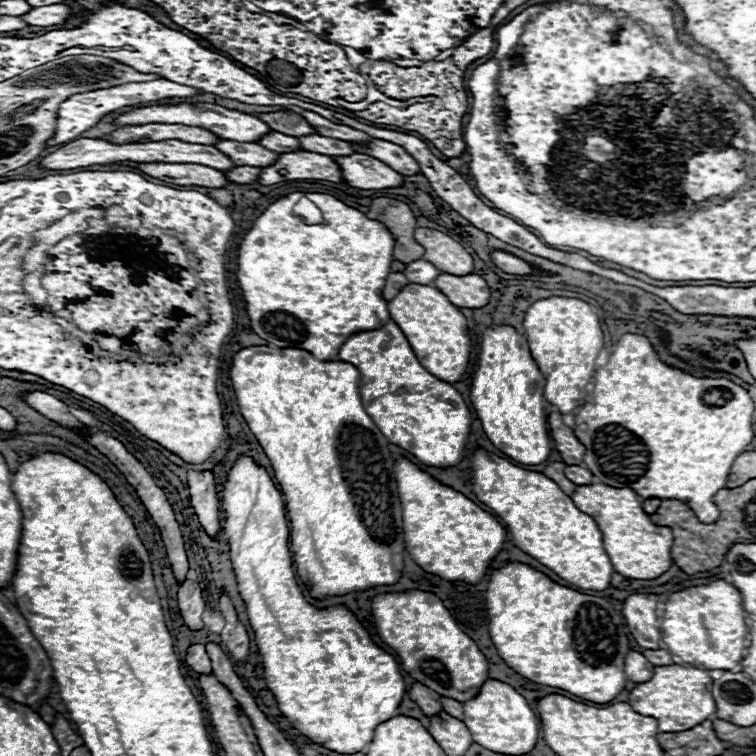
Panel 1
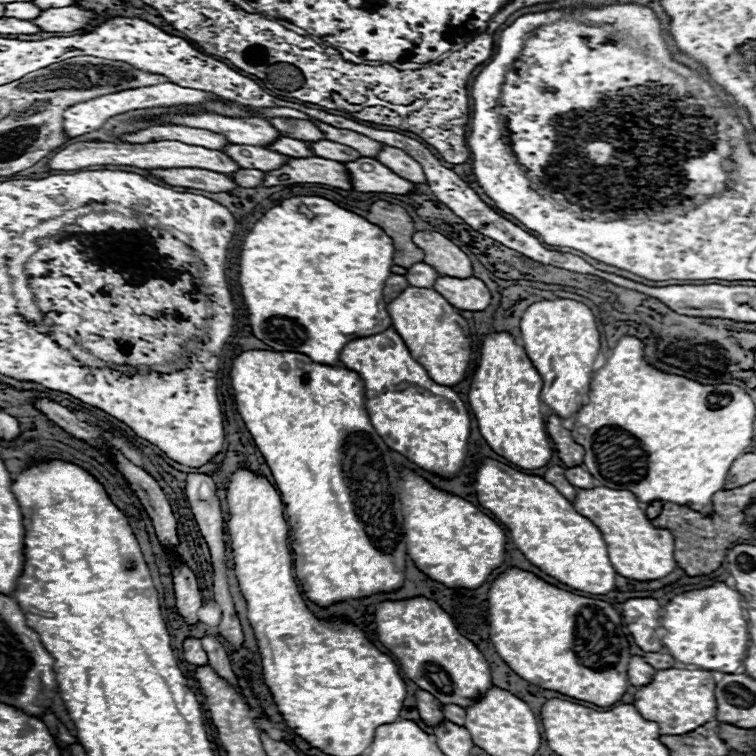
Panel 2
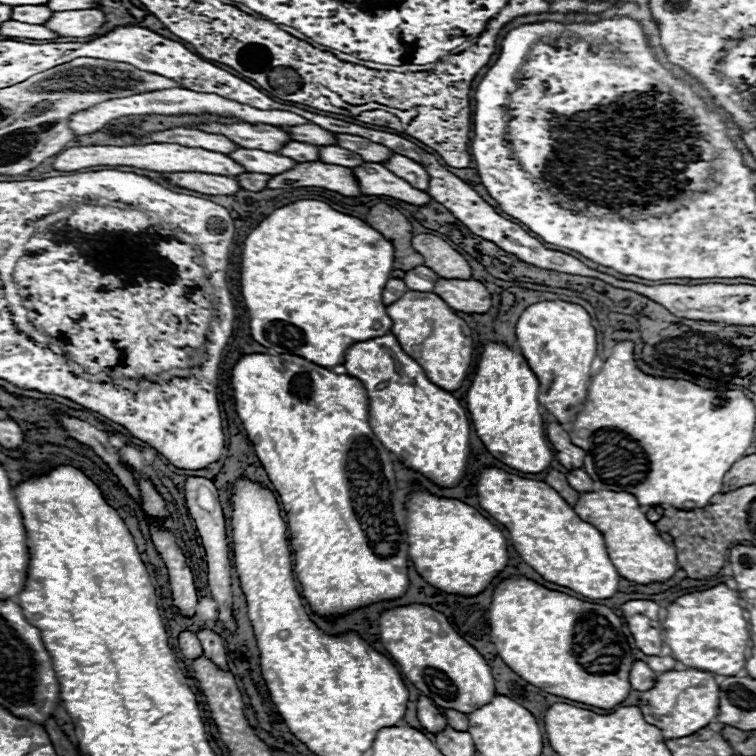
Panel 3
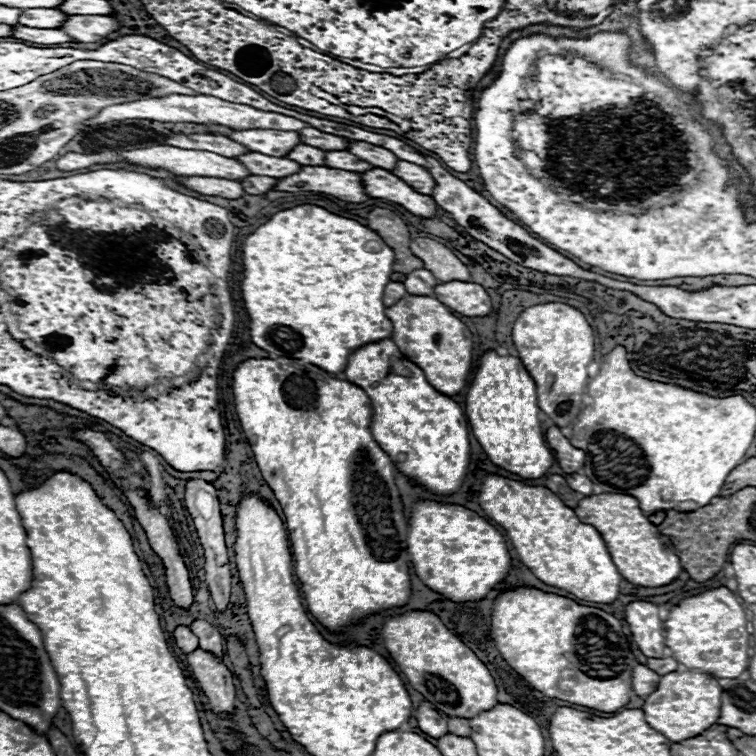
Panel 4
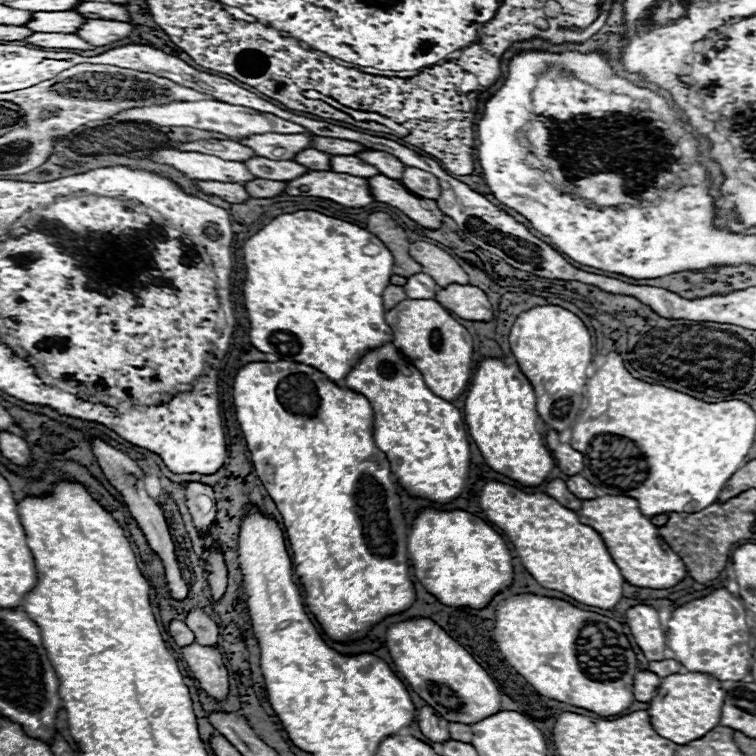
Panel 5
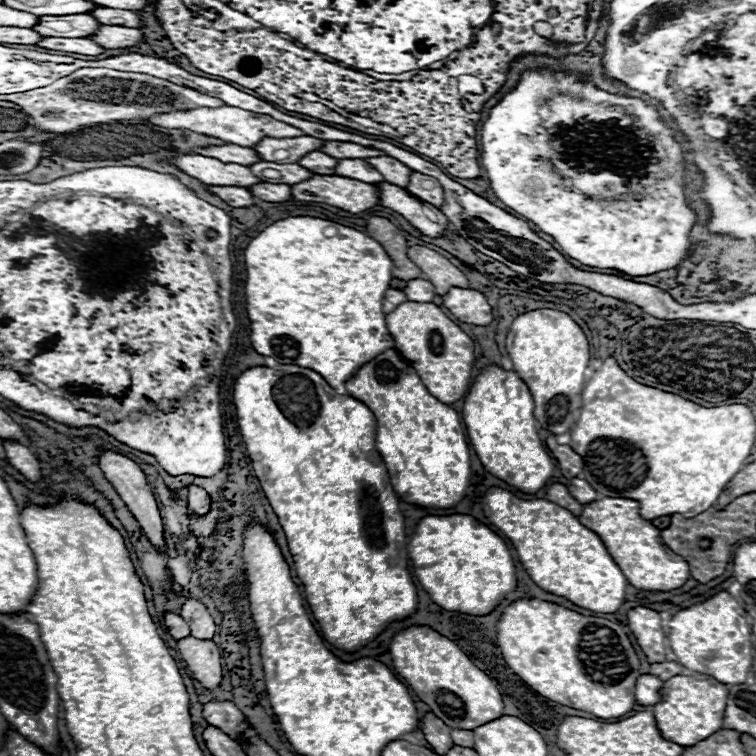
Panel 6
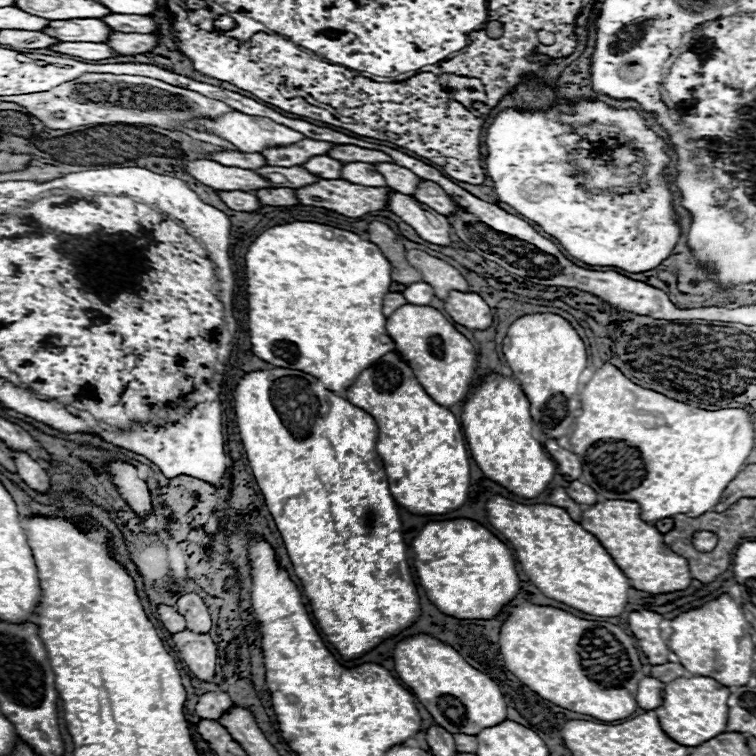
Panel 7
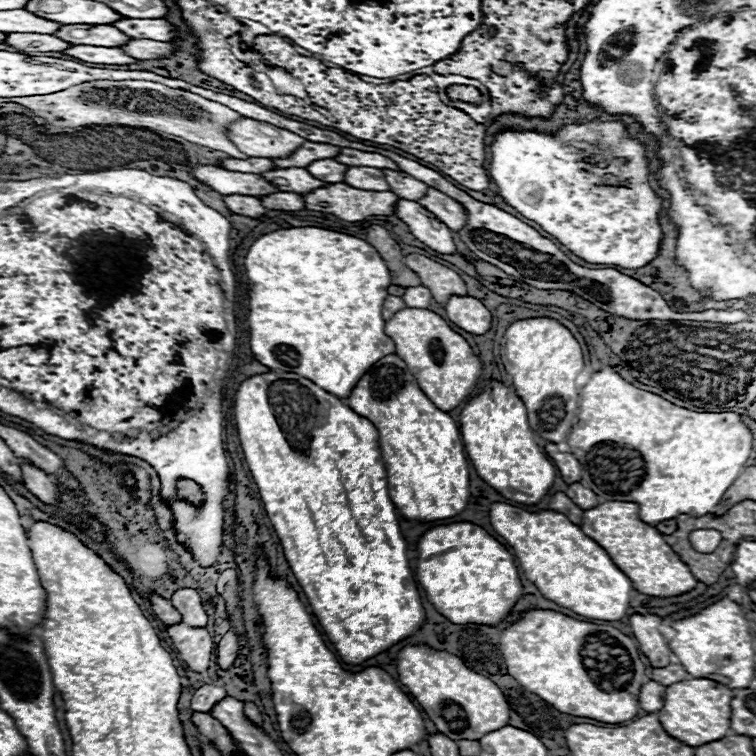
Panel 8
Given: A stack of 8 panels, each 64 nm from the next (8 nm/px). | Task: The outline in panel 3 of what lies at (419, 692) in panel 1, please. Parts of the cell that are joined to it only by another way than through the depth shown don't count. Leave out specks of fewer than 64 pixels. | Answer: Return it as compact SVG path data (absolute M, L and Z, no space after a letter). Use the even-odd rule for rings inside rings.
M428 696L418 698L418 720L428 732L434 732L434 734L446 726L444 714L438 710L438 706Z

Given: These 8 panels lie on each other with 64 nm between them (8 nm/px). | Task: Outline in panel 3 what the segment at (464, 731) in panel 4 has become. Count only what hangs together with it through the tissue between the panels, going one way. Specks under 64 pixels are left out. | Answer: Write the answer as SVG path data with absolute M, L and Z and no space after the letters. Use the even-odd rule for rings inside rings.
M446 708L446 710L444 710L444 716L446 716L448 724L450 724L454 730L468 730L468 716L466 716L466 714L454 712L452 708Z

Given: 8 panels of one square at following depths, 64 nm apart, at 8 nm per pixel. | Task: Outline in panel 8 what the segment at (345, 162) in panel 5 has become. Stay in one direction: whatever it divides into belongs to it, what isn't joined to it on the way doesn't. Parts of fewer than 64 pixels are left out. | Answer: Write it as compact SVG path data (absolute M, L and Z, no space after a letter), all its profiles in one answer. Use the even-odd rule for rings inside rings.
M348 168L344 182L360 190L388 190L386 178L378 168Z

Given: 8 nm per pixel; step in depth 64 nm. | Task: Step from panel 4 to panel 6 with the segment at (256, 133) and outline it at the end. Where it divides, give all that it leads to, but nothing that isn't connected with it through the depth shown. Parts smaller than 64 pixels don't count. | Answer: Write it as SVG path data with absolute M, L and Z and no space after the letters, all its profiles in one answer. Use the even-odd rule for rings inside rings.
M306 134L290 140L274 140L268 136L266 140L260 140L254 146L254 150L258 152L258 156L262 156L262 160L290 164L290 162L298 162L304 154L312 150L320 150L320 146L322 146L322 140Z

